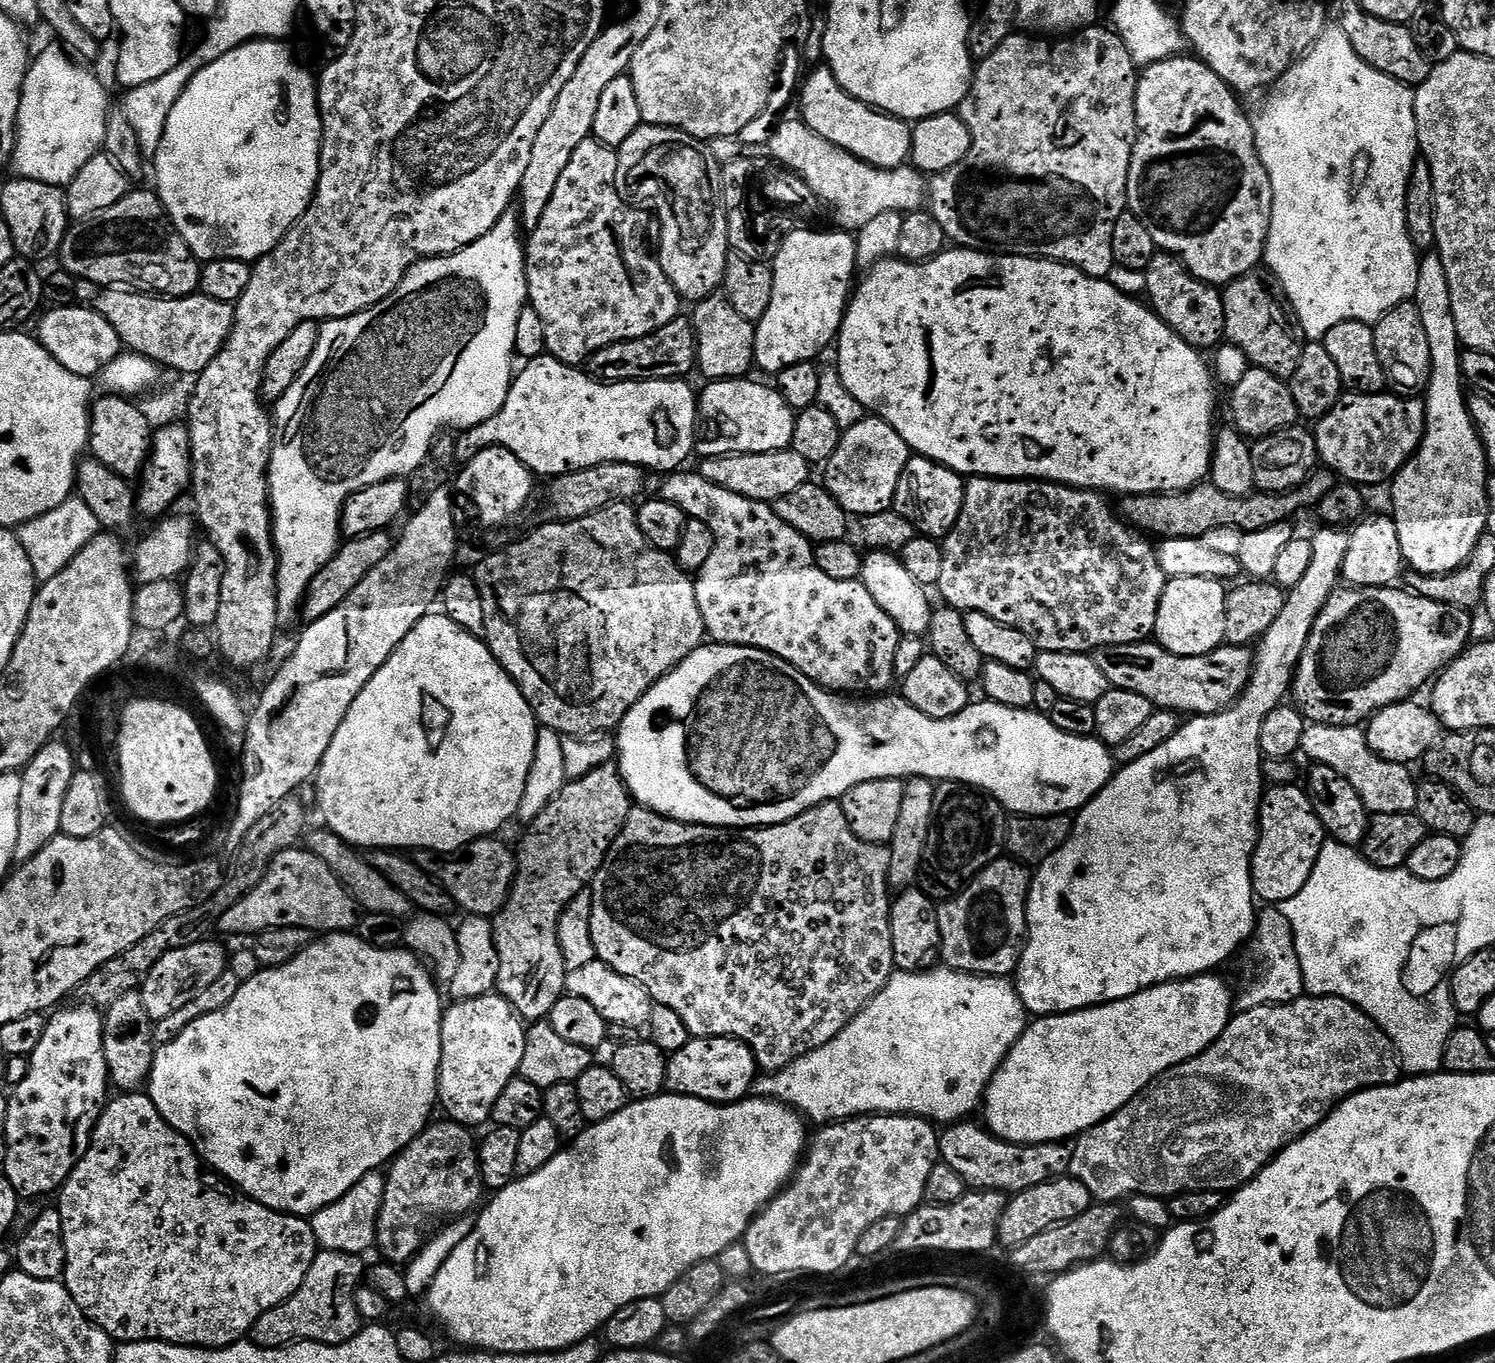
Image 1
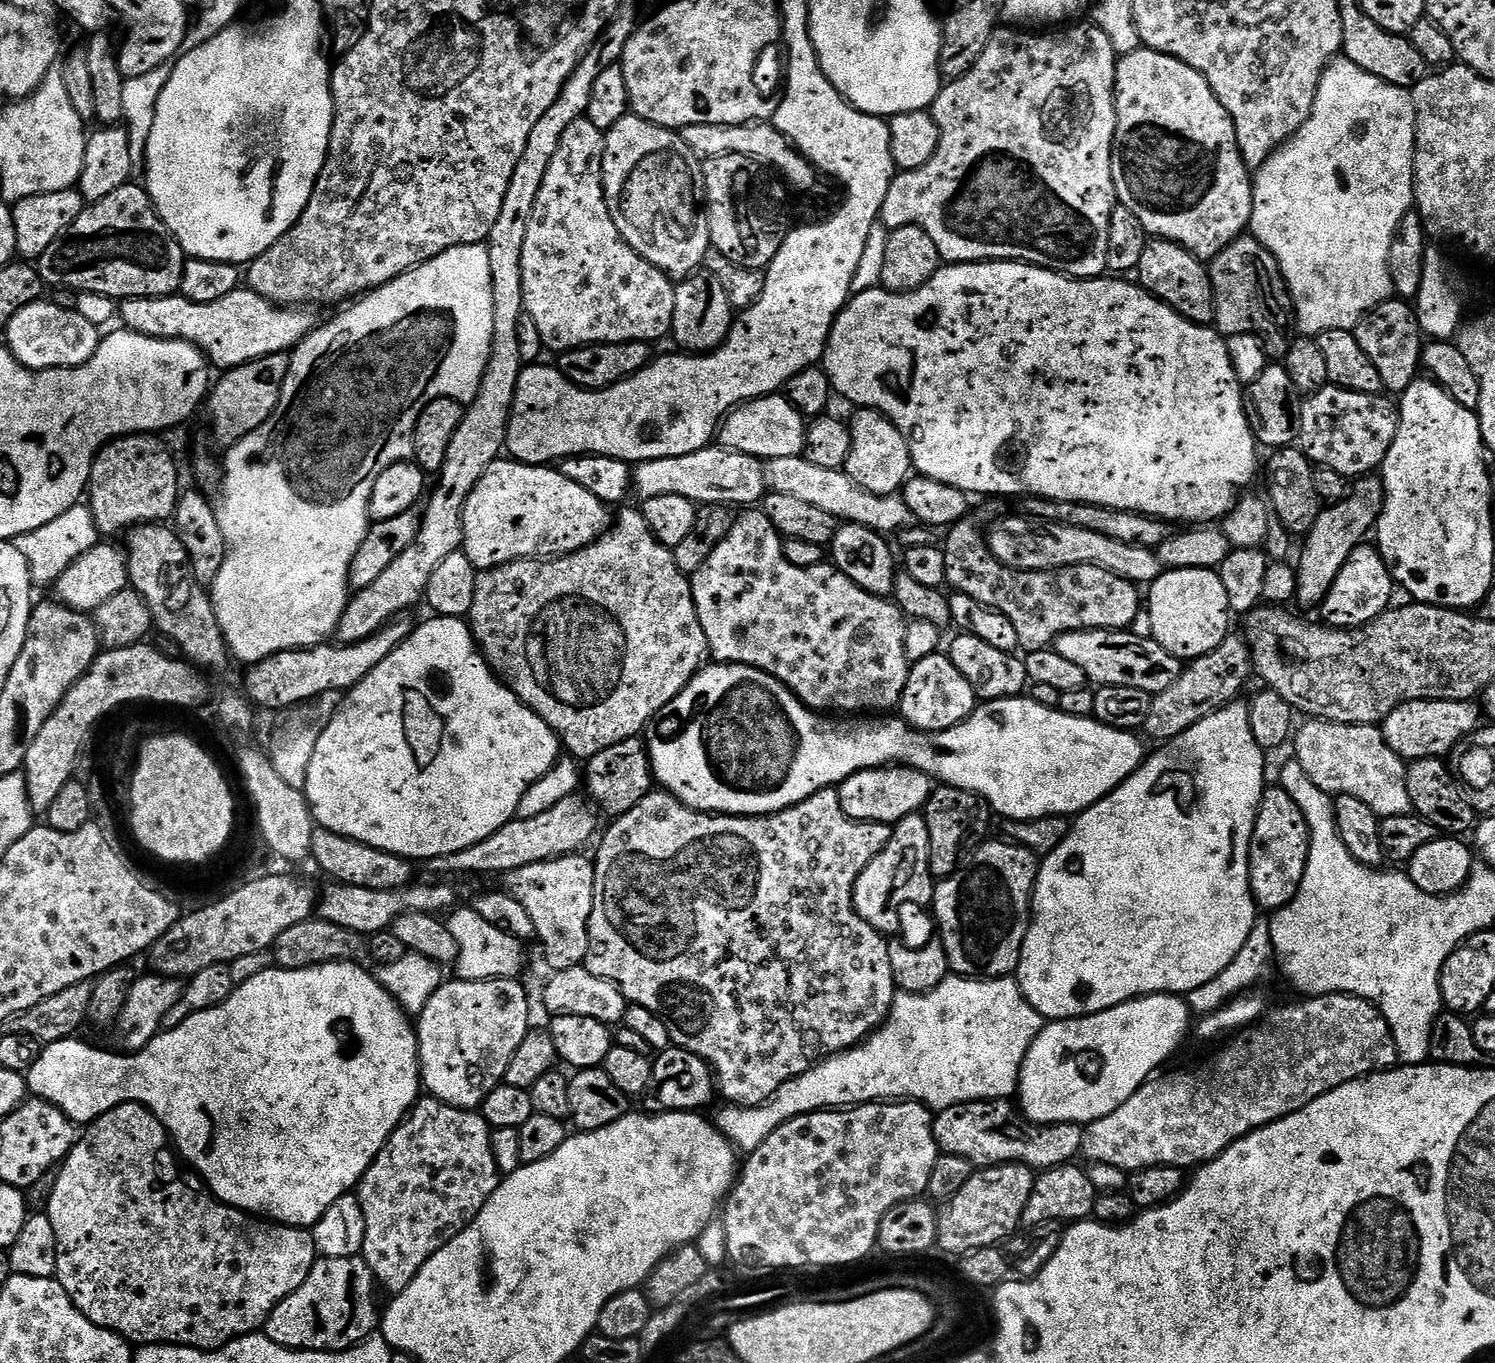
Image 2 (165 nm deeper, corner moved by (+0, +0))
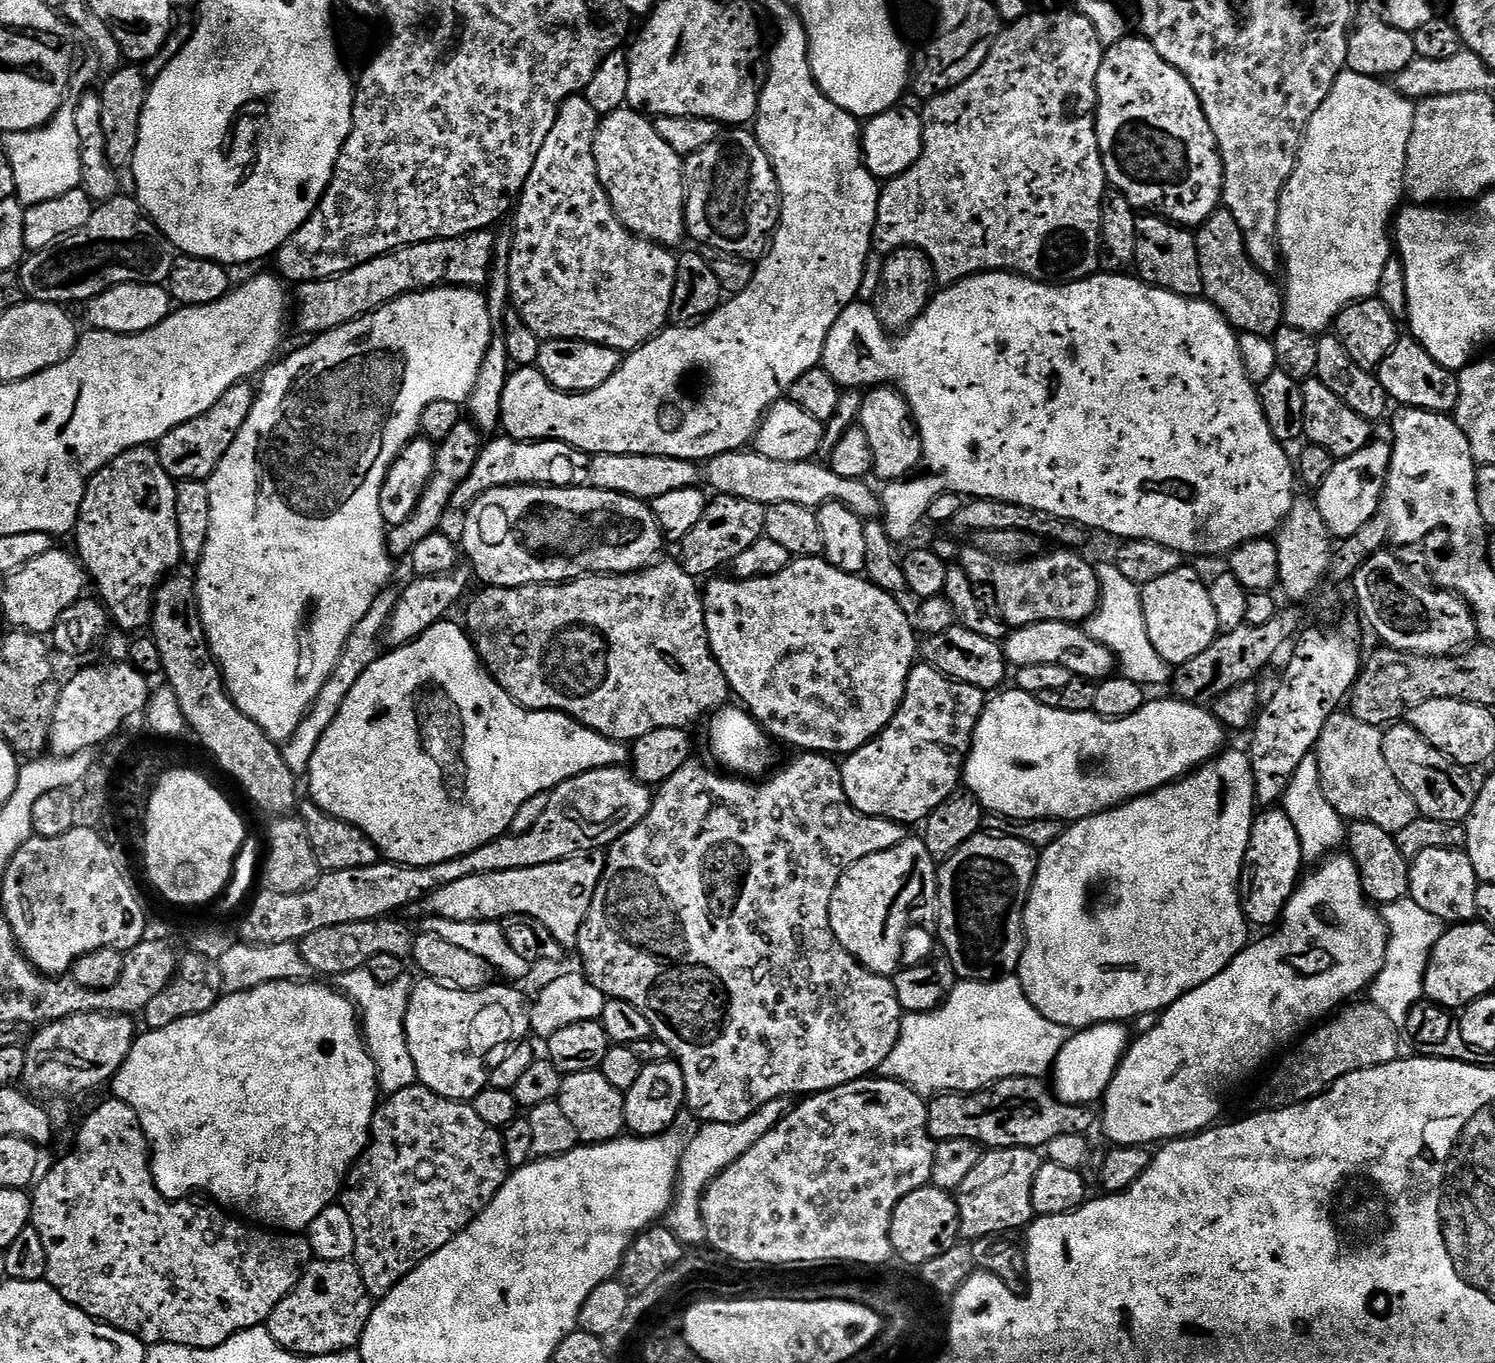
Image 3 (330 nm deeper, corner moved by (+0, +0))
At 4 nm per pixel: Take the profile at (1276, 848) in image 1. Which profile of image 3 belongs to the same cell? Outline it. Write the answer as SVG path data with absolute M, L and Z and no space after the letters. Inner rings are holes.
M1283 810L1261 811L1252 822L1248 857L1244 860L1246 891L1242 903L1249 925L1271 929L1283 917L1284 907L1296 893L1302 879L1300 867L1305 867L1305 864L1302 842L1298 830L1294 830L1294 822L1290 822Z

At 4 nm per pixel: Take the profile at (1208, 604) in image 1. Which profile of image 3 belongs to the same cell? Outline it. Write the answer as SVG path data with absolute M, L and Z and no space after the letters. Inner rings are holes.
M1188 566L1162 574L1162 578L1143 585L1142 599L1150 642L1169 666L1179 666L1190 662L1190 658L1198 658L1198 654L1202 654L1221 635L1211 587Z

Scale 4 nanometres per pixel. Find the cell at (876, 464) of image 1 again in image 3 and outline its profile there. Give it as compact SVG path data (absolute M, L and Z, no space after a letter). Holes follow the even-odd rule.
M877 386L867 393L860 408L860 420L874 454L874 476L880 482L899 482L913 475L912 452L919 453L922 445L916 421L901 393L888 386Z

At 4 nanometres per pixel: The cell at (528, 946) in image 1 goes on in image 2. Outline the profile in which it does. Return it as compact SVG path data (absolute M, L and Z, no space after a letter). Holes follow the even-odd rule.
M631 736L626 742L617 742L602 750L602 754L594 754L586 761L588 768L588 792L591 803L605 817L615 818L634 810L642 798L653 791L652 759L648 757L647 743L640 736Z

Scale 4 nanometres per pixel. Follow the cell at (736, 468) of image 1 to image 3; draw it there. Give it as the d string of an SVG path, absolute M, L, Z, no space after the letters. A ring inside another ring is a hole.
M606 454L605 456L596 456L592 461L591 483L595 487L645 502L662 498L662 494L670 494L670 490L686 490L699 485L701 480L702 468L699 463L669 456Z

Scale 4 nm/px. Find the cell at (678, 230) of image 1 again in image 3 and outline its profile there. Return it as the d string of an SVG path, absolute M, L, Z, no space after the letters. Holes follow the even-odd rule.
M631 106L603 117L594 138L594 162L616 217L637 236L676 246L686 240L688 189L684 160L658 134L655 123Z

